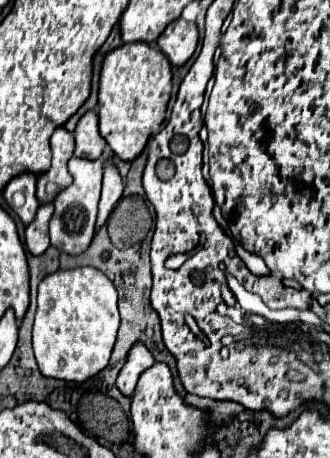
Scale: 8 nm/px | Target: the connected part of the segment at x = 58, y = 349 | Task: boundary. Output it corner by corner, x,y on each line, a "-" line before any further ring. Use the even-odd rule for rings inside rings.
97,268
57,270
39,284
33,350
45,378
83,384
107,368
119,330
117,290

